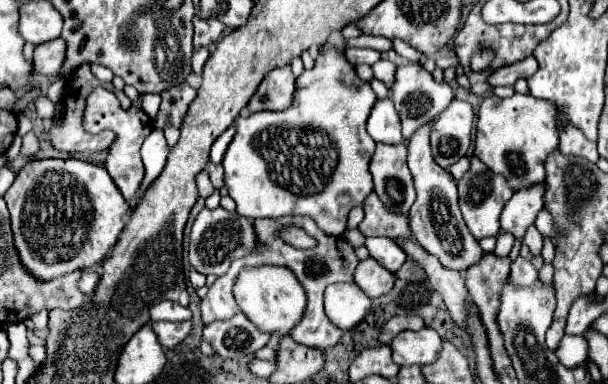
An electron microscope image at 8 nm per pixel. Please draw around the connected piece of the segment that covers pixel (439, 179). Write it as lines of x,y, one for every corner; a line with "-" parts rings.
431,123
419,127
407,145
407,167
415,181
417,199
409,209
409,227
413,239
429,253
441,259
447,269
465,271
469,265
475,265
483,257
483,249
479,247
477,239
469,233
461,211
459,211
459,197
457,197
457,183
451,173
439,167
433,159
431,145
429,145

